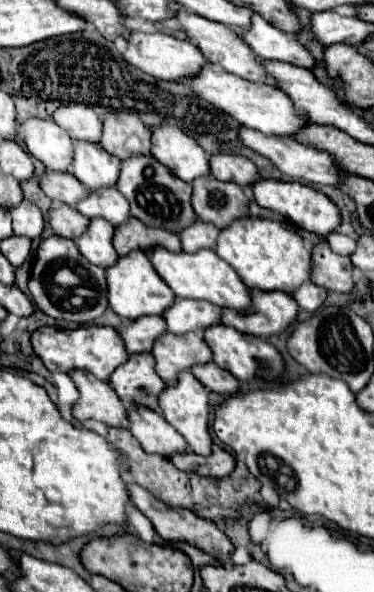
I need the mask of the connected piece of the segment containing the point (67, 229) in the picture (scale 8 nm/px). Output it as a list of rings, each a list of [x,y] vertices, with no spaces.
[[[54,203],[50,207],[48,223],[56,235],[66,239],[80,237],[80,233],[84,233],[84,229],[88,227],[88,219],[82,213],[78,213],[74,207],[60,205],[60,203]]]

